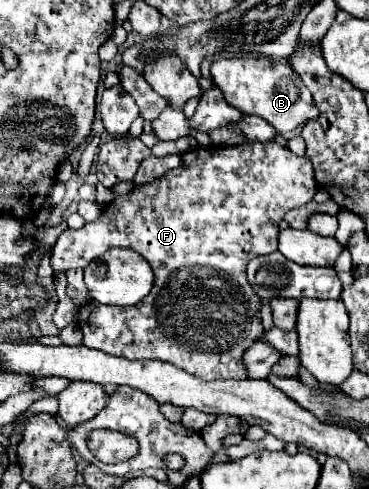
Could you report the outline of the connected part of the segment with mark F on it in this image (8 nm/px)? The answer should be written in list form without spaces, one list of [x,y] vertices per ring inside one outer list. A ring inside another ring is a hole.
[[[245,142],[245,144],[235,144],[235,146],[209,146],[209,148],[193,148],[189,152],[185,152],[181,156],[181,166],[175,170],[169,170],[169,174],[163,174],[161,178],[143,184],[143,186],[135,186],[129,194],[125,196],[115,196],[99,214],[97,220],[87,222],[83,228],[79,230],[65,230],[61,232],[53,254],[50,255],[50,264],[54,271],[67,271],[73,268],[84,269],[87,263],[95,258],[99,258],[103,252],[107,252],[109,248],[131,248],[137,254],[141,254],[153,274],[155,274],[155,286],[153,290],[147,294],[147,298],[143,298],[137,306],[127,306],[127,308],[119,308],[119,306],[105,306],[99,302],[87,302],[81,310],[79,310],[79,328],[83,332],[83,344],[89,348],[97,348],[105,354],[113,354],[119,358],[129,358],[129,360],[141,360],[141,358],[149,358],[149,360],[165,360],[181,370],[185,370],[187,374],[193,374],[197,378],[203,380],[245,380],[247,372],[243,366],[243,352],[261,338],[263,334],[263,324],[261,324],[261,298],[255,294],[255,290],[249,286],[247,282],[247,274],[245,274],[245,266],[249,264],[251,258],[259,256],[259,254],[269,254],[277,250],[277,234],[279,234],[279,222],[285,216],[285,212],[289,212],[295,206],[303,206],[305,202],[313,200],[313,194],[317,192],[317,184],[313,178],[313,166],[309,162],[309,158],[305,156],[295,156],[291,150],[287,150],[285,146],[279,146],[277,142]]]

